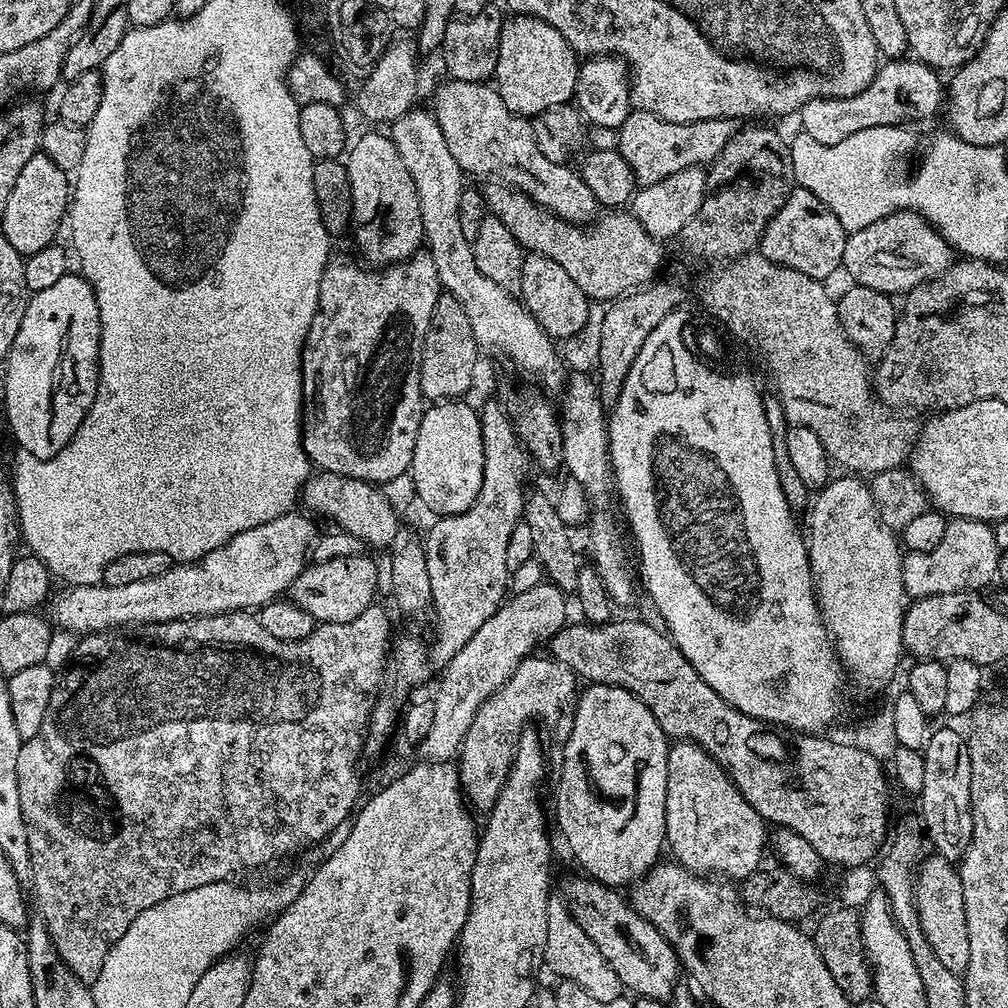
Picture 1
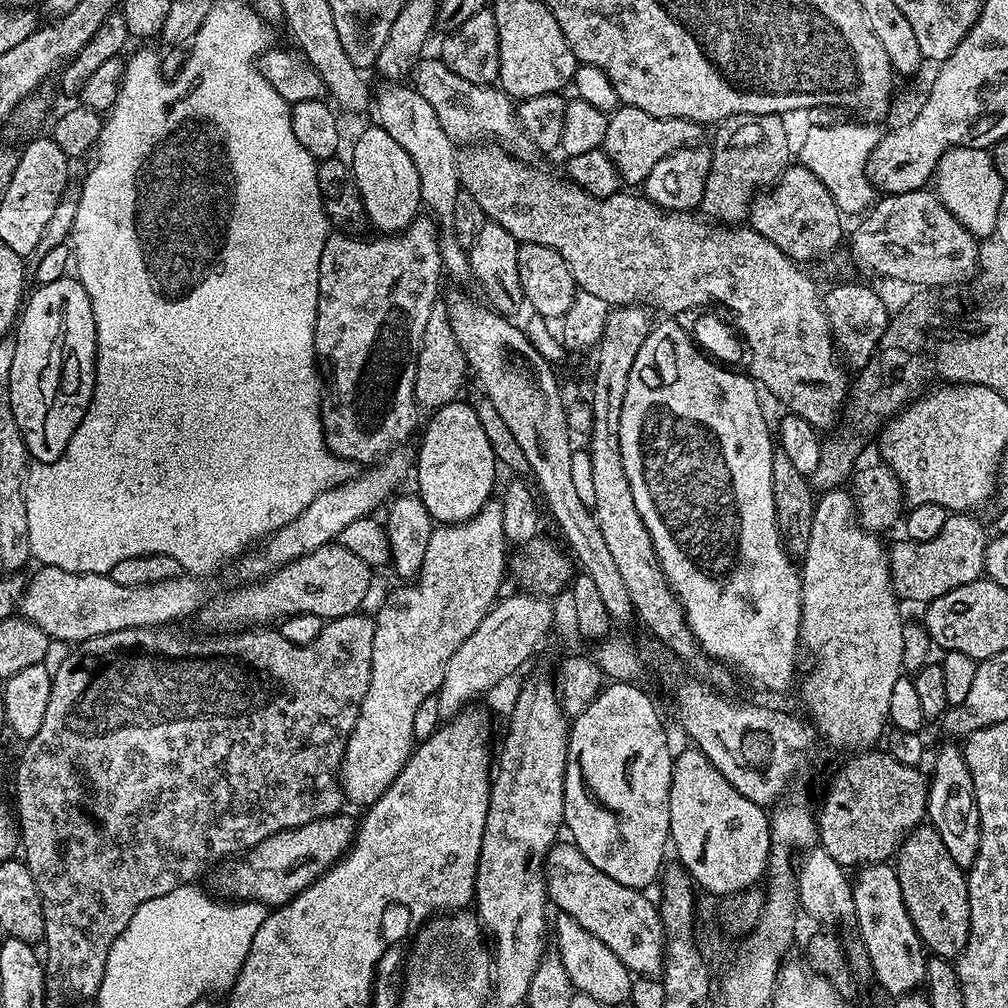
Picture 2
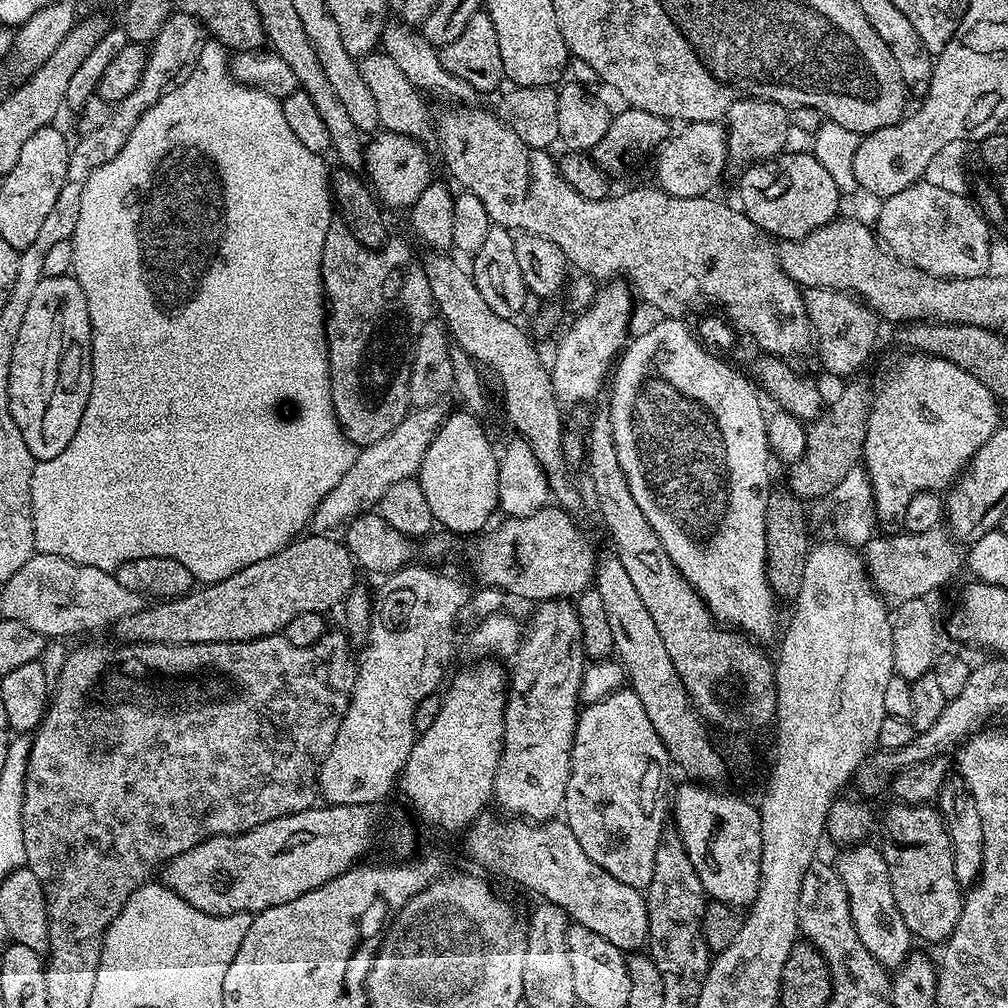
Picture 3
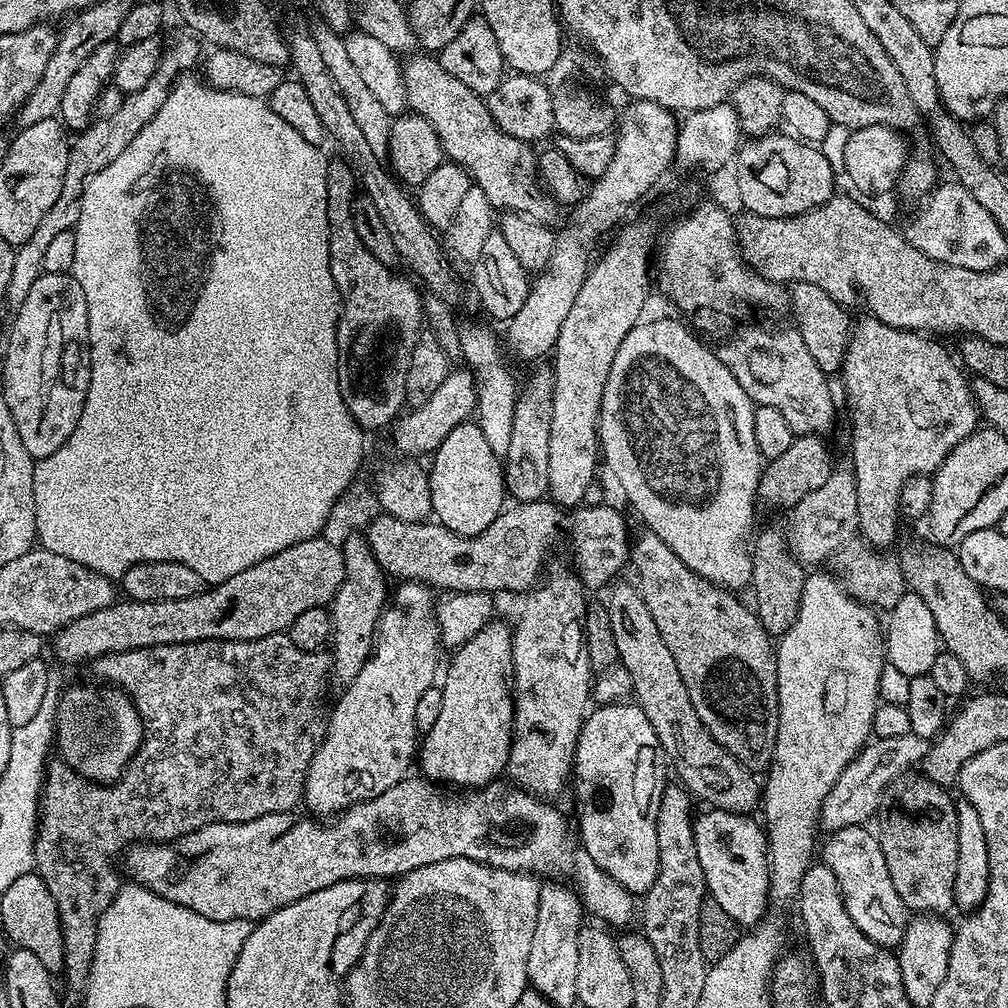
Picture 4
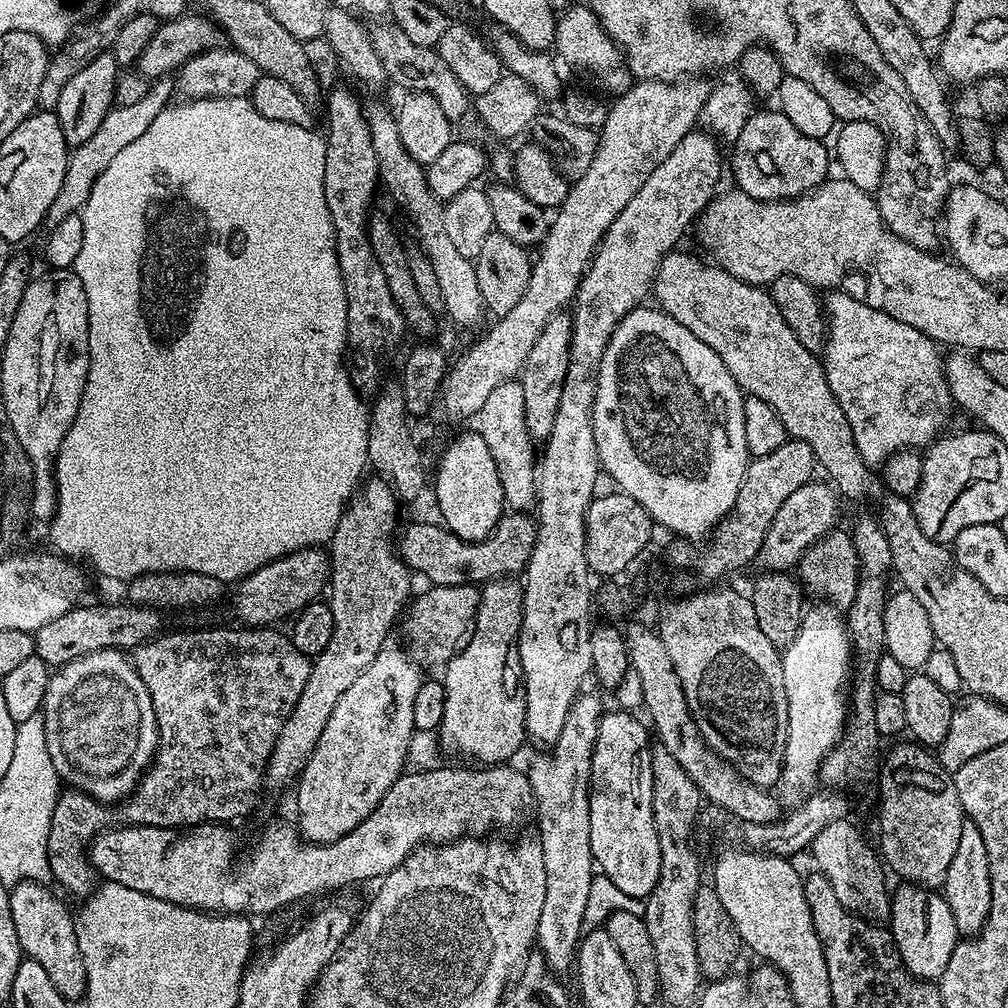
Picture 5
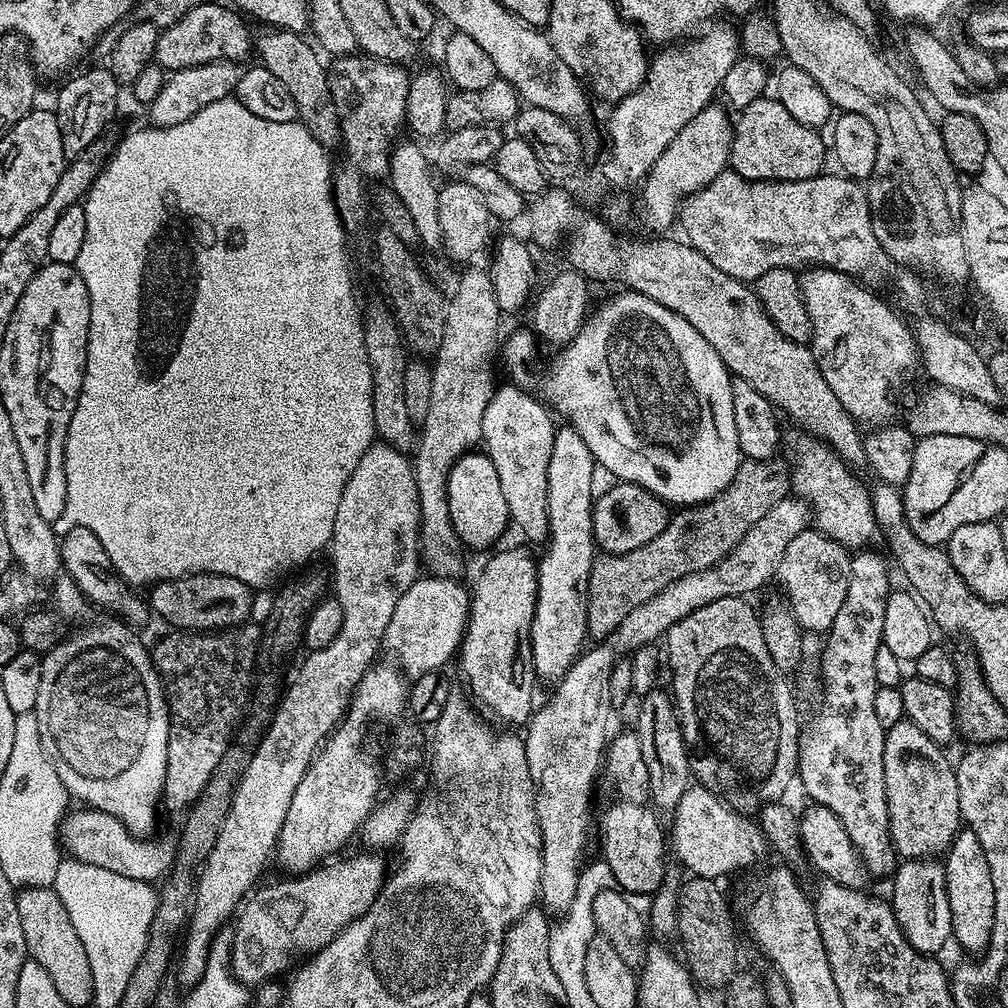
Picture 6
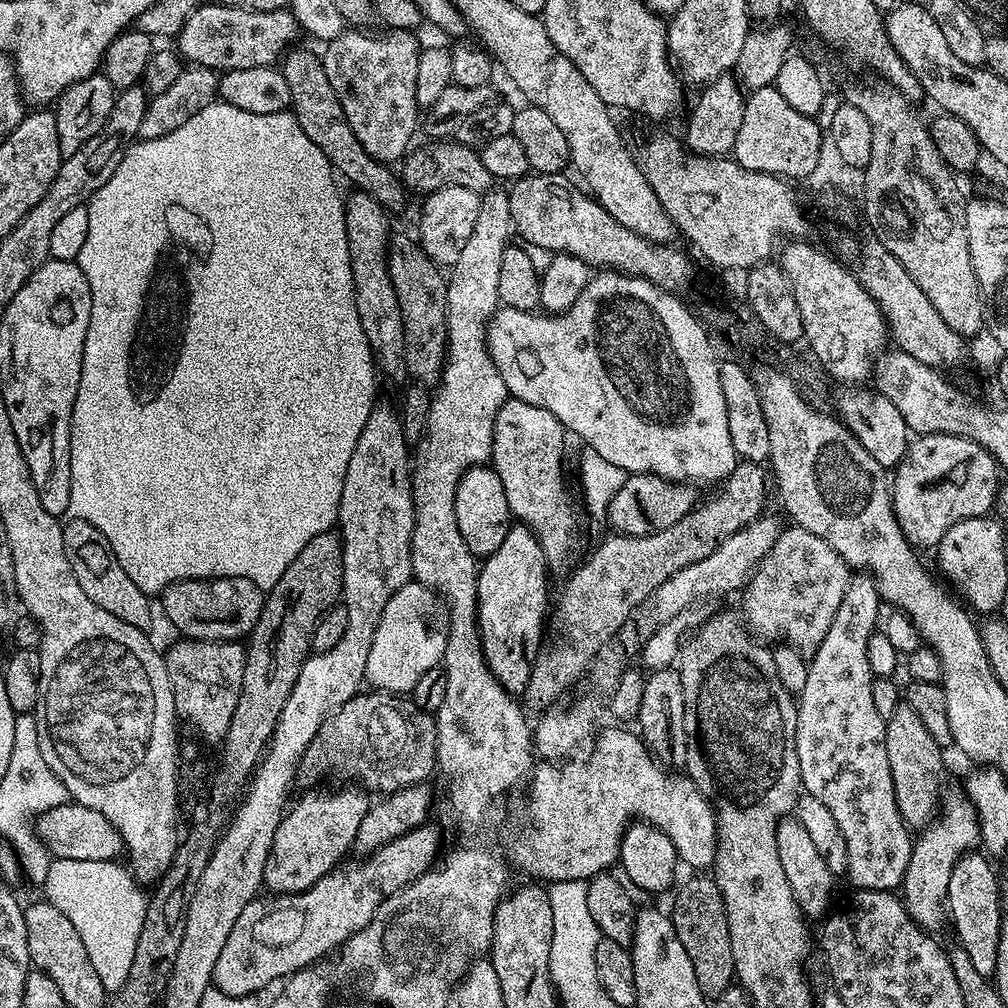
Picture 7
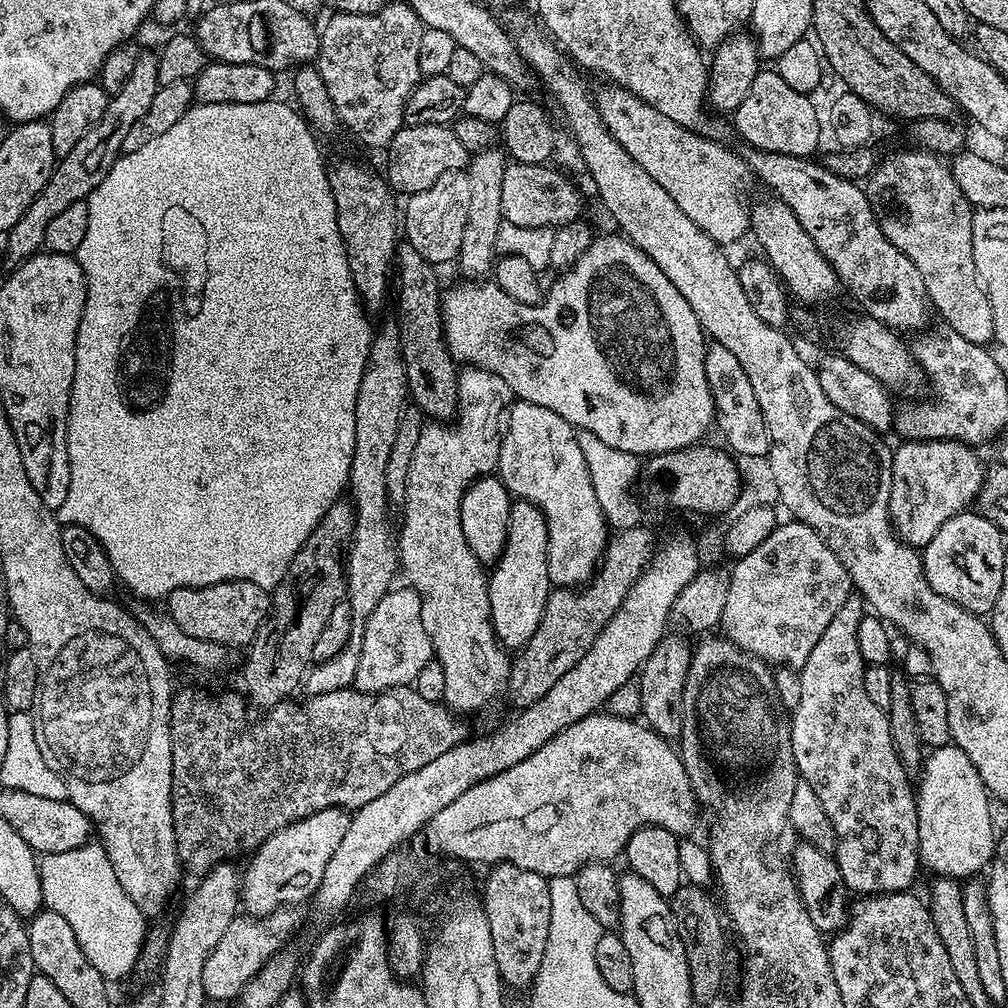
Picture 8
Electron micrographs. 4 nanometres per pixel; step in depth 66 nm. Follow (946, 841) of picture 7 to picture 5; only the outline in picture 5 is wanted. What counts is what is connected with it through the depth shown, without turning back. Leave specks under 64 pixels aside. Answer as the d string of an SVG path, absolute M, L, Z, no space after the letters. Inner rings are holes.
M902 886L891 893L892 915L890 931L892 941L896 943L898 954L906 966L906 970L917 980L925 982L939 981L946 970L946 962L950 962L950 954L954 954L958 943L958 933L954 926L954 914L950 914L950 906L944 901L939 891L919 886Z

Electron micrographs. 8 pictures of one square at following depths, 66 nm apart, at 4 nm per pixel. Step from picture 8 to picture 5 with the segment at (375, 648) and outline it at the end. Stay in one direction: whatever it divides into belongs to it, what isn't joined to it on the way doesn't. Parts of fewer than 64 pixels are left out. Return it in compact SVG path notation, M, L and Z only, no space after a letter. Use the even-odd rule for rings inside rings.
M471 584L442 587L433 585L424 595L417 595L405 613L402 625L413 659L421 665L445 665L467 641L476 623L481 591Z

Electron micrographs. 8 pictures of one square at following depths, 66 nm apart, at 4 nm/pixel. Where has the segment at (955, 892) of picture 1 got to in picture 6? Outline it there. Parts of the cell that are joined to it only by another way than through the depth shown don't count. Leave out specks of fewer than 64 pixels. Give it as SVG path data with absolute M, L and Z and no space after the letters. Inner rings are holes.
M907 718L900 720L885 731L883 744L883 770L885 771L887 813L890 814L891 838L895 844L897 855L901 859L927 859L941 855L951 847L951 844L956 839L957 833L961 831L962 821L960 818L960 807L958 806L958 780L956 769L953 761L950 762L944 752L945 749L941 745L934 743L932 739L926 737L926 734L924 734L922 730L919 730L918 726L915 726L912 720Z

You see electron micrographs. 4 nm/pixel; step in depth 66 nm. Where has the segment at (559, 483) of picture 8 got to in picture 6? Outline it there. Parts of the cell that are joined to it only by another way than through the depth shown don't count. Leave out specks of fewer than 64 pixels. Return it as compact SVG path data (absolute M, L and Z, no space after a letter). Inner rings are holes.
M510 382L506 386L499 385L493 391L482 418L481 443L498 473L511 523L515 527L517 525L528 539L543 545L549 530L546 472L549 469L556 424L548 414L549 409L526 391Z

